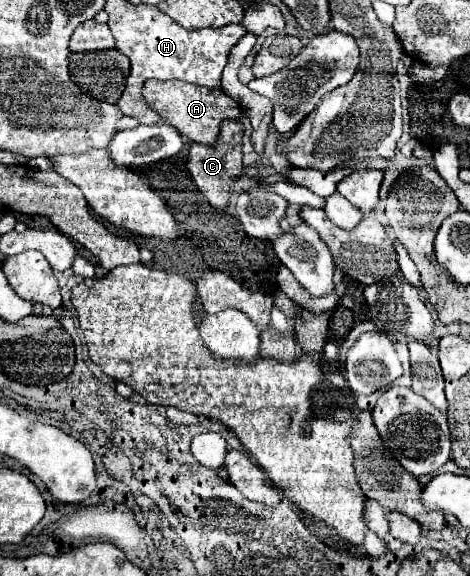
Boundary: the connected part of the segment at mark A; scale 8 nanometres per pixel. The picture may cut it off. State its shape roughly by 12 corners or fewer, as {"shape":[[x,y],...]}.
{"shape":[[147,80],[141,94],[185,138],[215,144],[241,106],[225,92]]}

